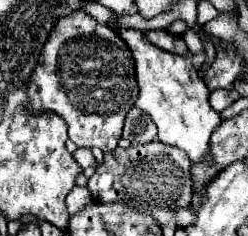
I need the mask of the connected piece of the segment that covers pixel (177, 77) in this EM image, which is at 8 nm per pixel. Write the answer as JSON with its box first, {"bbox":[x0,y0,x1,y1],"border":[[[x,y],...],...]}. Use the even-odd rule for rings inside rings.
{"bbox":[107,23,221,163],"border":[[[107,23],[129,47],[135,63],[135,77],[139,85],[139,95],[135,101],[135,107],[147,111],[157,125],[159,141],[165,145],[173,145],[183,149],[193,163],[201,161],[209,153],[209,137],[213,129],[221,123],[221,117],[217,111],[209,105],[209,89],[203,83],[203,79],[197,75],[195,65],[191,59],[165,53],[163,49],[157,49],[143,31],[139,29],[125,29],[115,23]]]}

